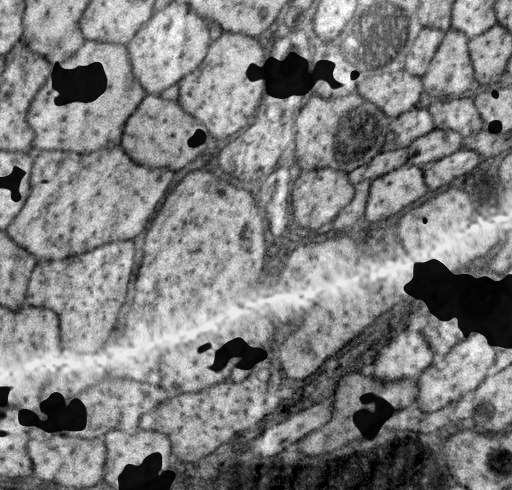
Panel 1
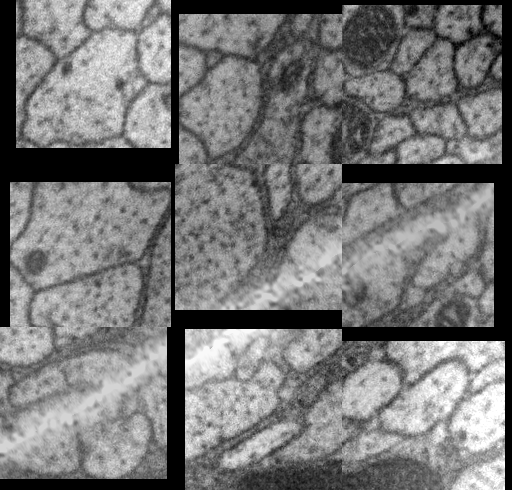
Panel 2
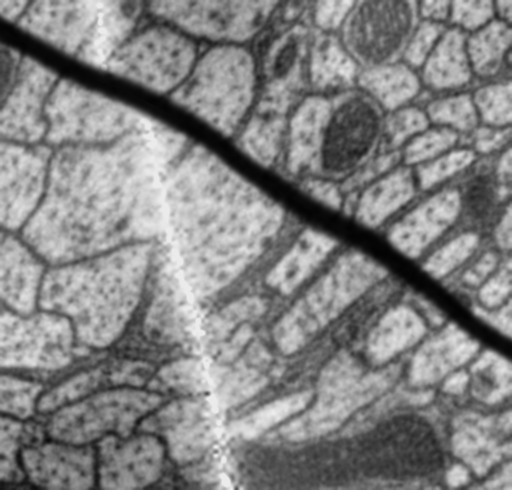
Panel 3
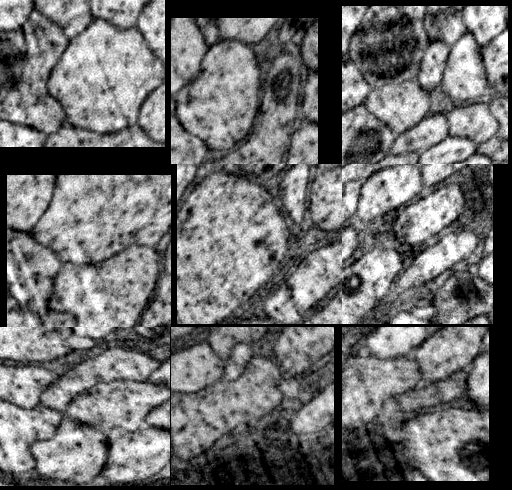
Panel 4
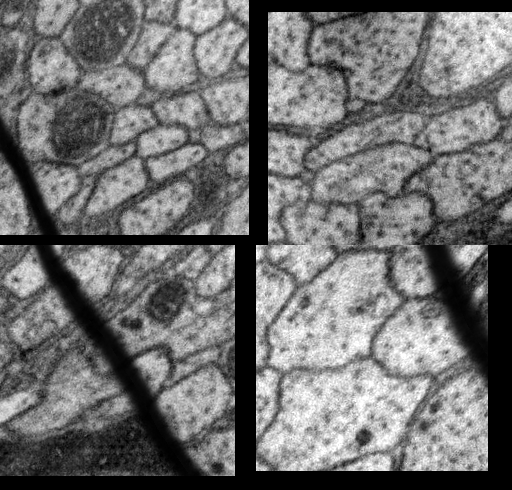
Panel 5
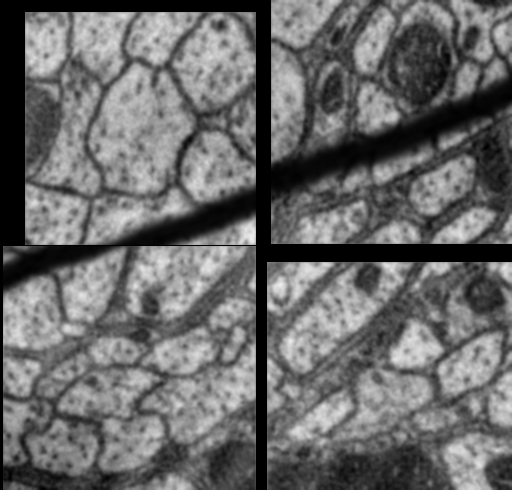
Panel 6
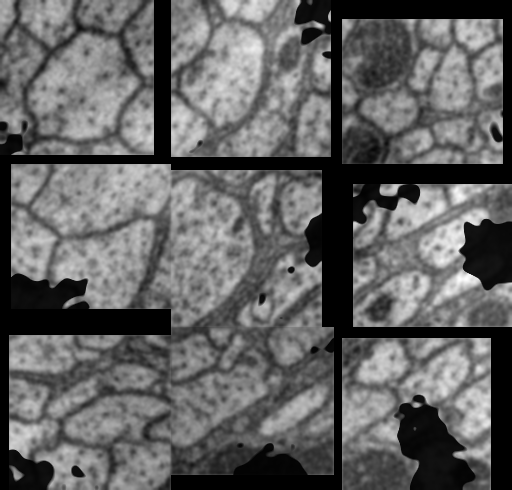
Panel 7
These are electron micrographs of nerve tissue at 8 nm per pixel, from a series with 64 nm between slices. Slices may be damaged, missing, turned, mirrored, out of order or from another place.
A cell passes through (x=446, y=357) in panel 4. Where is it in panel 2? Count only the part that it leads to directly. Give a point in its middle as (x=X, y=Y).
(x=418, y=407)

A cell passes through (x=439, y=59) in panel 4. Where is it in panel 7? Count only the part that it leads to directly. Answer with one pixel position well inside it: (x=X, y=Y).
(x=424, y=64)

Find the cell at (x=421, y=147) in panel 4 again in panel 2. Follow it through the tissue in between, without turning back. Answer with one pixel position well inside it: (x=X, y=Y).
(x=391, y=131)

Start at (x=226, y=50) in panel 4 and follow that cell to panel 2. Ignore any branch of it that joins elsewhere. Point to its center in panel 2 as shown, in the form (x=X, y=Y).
(x=221, y=110)

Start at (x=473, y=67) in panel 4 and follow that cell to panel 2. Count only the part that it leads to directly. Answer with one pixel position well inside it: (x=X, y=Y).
(x=431, y=79)

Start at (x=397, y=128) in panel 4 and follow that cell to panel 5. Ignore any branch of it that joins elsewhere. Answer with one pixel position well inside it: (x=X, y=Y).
(x=120, y=86)

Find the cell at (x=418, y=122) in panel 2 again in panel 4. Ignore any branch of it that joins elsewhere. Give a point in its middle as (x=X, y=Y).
(x=475, y=121)

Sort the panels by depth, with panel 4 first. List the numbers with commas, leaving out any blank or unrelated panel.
4, 6, 7, 1, 3, 5, 2

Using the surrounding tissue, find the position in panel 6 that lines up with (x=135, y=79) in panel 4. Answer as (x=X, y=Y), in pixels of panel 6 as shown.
(x=175, y=128)

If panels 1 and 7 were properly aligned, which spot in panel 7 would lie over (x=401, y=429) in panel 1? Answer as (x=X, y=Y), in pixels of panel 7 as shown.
(x=371, y=443)

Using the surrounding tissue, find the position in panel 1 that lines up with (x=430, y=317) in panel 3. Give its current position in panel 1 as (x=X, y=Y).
(x=428, y=349)

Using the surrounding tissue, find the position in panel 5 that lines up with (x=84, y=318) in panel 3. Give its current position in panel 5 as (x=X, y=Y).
(x=357, y=71)

